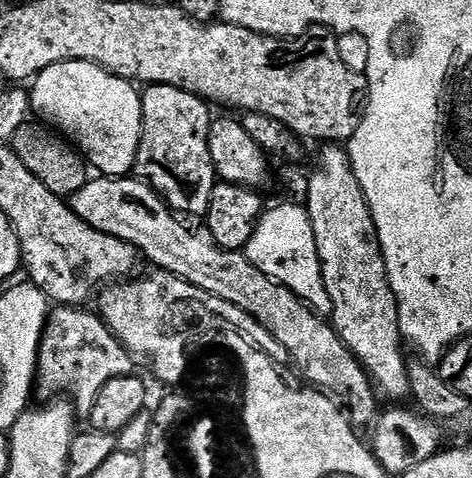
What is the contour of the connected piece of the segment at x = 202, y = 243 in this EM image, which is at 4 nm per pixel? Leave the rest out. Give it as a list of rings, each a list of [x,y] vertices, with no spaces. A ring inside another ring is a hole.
[[[91,177],[76,195],[70,196],[69,202],[73,213],[77,213],[85,225],[93,225],[93,229],[133,245],[140,256],[158,270],[173,273],[197,285],[197,289],[205,289],[205,293],[213,293],[213,297],[221,297],[221,301],[229,301],[229,305],[237,305],[237,309],[245,309],[245,313],[265,325],[265,329],[289,349],[291,363],[303,370],[312,388],[334,397],[346,408],[352,424],[360,425],[372,418],[377,392],[334,326],[285,285],[261,273],[243,251],[221,249],[205,225],[199,225],[196,231],[186,227],[183,224],[186,222],[142,178]]]

